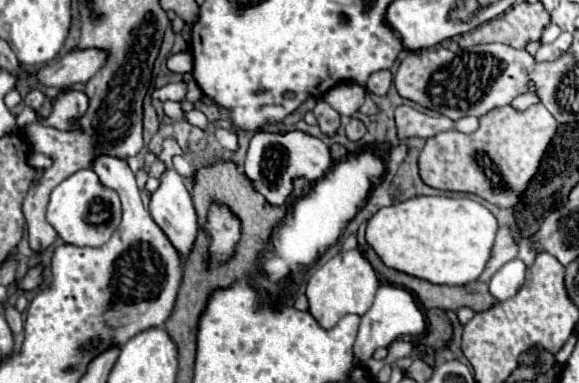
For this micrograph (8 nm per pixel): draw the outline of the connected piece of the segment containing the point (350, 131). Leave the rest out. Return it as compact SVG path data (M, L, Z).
M351 119L345 127L345 135L349 141L359 141L363 135L365 135L365 125L359 121L359 119Z

